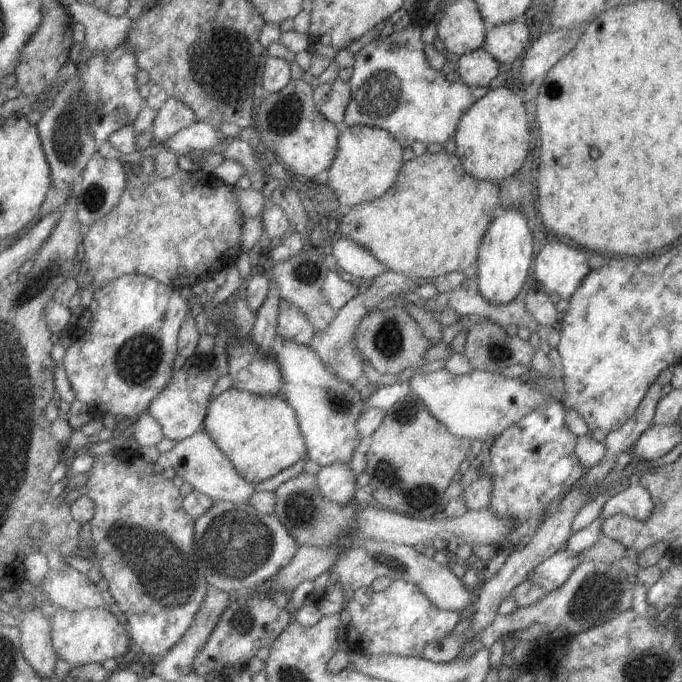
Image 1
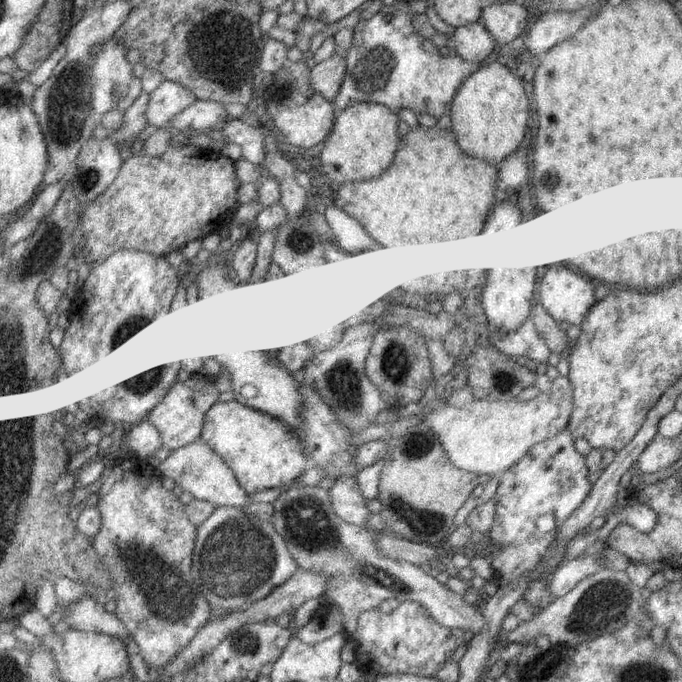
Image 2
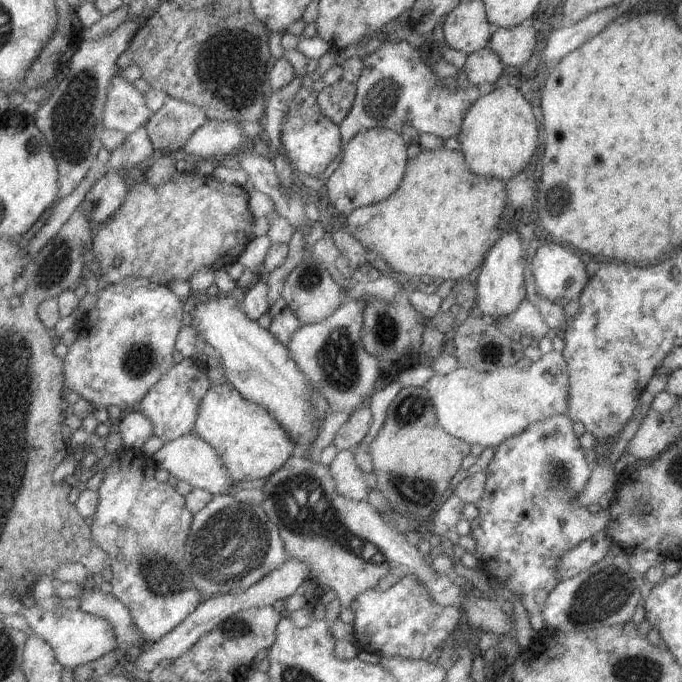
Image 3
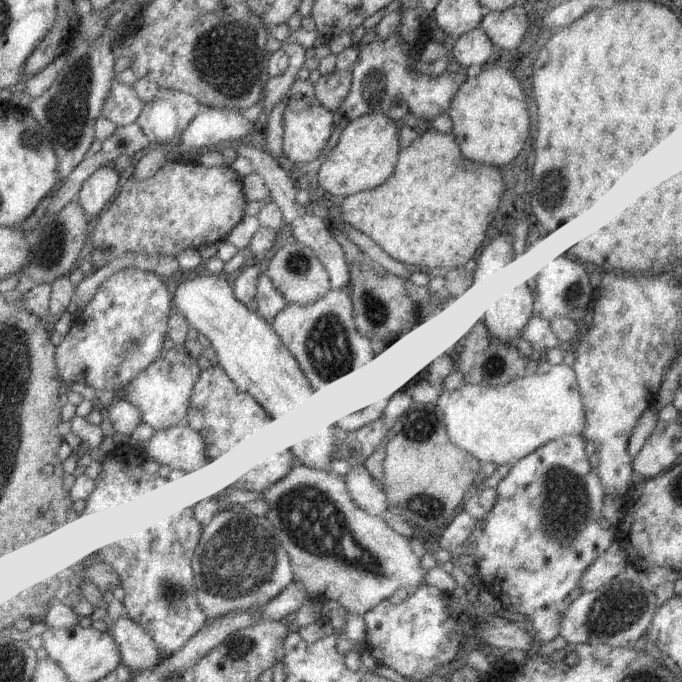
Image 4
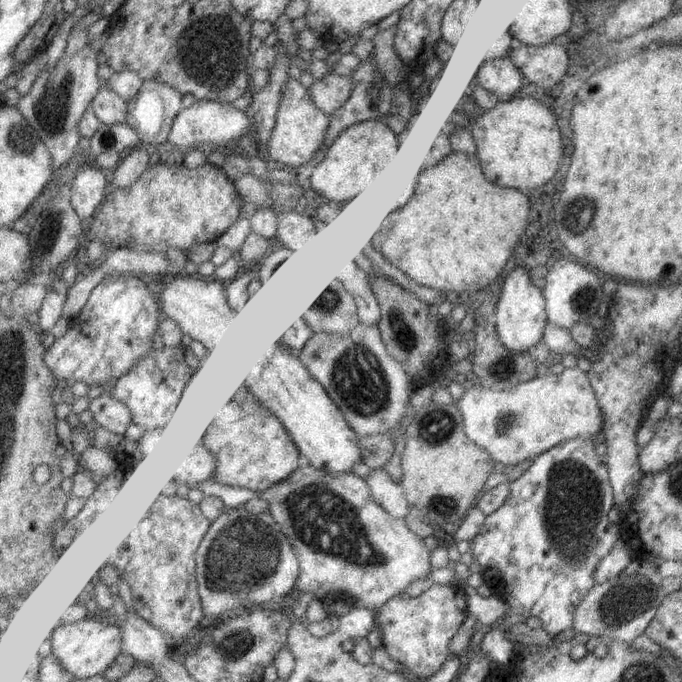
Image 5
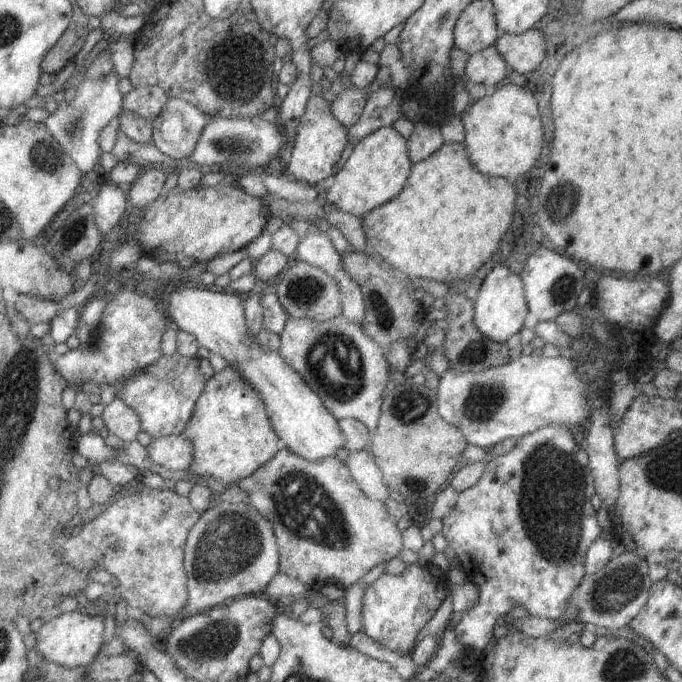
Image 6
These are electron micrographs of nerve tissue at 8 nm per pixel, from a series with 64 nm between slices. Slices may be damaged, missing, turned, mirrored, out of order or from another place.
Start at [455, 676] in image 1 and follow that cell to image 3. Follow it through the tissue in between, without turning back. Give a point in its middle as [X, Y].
[416, 676]

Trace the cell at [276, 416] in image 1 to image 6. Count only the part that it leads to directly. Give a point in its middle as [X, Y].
[233, 434]

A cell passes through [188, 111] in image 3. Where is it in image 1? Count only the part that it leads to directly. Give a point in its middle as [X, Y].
[176, 116]

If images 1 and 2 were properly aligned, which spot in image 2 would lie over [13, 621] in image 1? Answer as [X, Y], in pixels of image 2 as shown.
[19, 644]

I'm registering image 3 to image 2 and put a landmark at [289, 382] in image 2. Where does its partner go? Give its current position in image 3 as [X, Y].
[283, 361]

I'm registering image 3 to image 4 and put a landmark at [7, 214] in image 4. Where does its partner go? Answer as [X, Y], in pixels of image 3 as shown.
[14, 225]

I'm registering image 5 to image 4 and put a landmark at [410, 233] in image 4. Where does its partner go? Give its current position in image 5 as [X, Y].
[432, 256]

